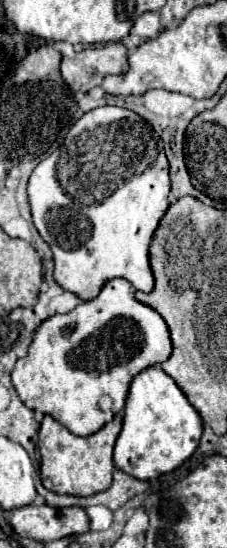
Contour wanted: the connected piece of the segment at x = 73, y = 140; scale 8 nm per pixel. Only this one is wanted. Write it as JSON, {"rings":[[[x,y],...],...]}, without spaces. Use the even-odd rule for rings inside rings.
{"rings":[[[100,106],[94,108],[90,112],[86,112],[68,132],[68,136],[64,138],[64,144],[52,152],[52,156],[48,156],[46,160],[42,160],[28,182],[28,198],[30,198],[30,208],[32,208],[32,216],[34,216],[34,226],[40,232],[40,236],[50,244],[52,252],[54,252],[54,280],[64,288],[70,290],[74,294],[78,294],[82,300],[92,300],[100,294],[100,290],[104,288],[104,284],[112,278],[124,278],[128,280],[136,290],[140,292],[152,292],[154,290],[154,276],[152,276],[152,268],[150,268],[150,242],[152,236],[162,220],[162,216],[166,214],[170,202],[168,202],[168,194],[170,194],[170,168],[168,168],[168,158],[164,154],[164,144],[162,138],[158,136],[158,132],[144,120],[140,118],[136,112],[128,110],[128,108],[118,108],[118,106]]]}

